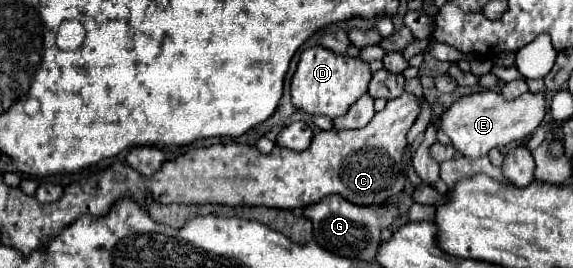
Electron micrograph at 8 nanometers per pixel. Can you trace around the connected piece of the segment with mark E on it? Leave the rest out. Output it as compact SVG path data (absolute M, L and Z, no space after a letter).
M482 90L468 96L460 96L452 106L448 106L438 122L438 132L444 132L456 152L464 158L482 158L492 148L506 146L514 140L524 140L532 134L532 130L542 122L546 112L546 98L540 94L526 92L520 98L508 102L500 96L498 90Z

